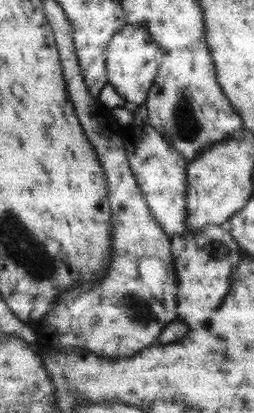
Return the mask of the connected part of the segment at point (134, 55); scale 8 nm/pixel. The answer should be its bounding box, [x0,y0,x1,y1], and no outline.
[106,24,162,104]

